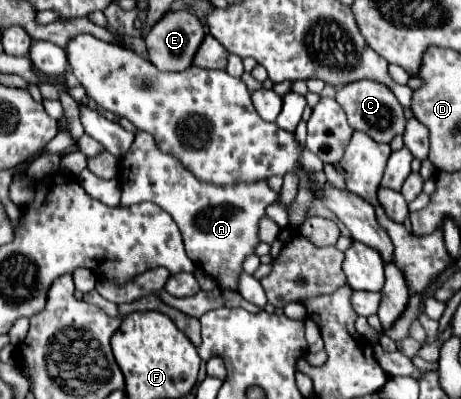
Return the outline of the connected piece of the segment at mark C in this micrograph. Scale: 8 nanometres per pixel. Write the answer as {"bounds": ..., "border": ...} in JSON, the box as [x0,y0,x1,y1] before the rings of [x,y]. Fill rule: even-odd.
{"bounds":[336,81,406,143],"border":[[[356,81],[350,85],[344,85],[338,93],[336,93],[336,101],[340,103],[340,107],[344,109],[348,123],[354,131],[362,131],[366,135],[370,135],[374,141],[378,143],[390,143],[396,135],[404,133],[404,125],[406,125],[406,117],[402,111],[402,105],[398,103],[398,99],[394,97],[394,93],[376,83],[376,81]]]}

